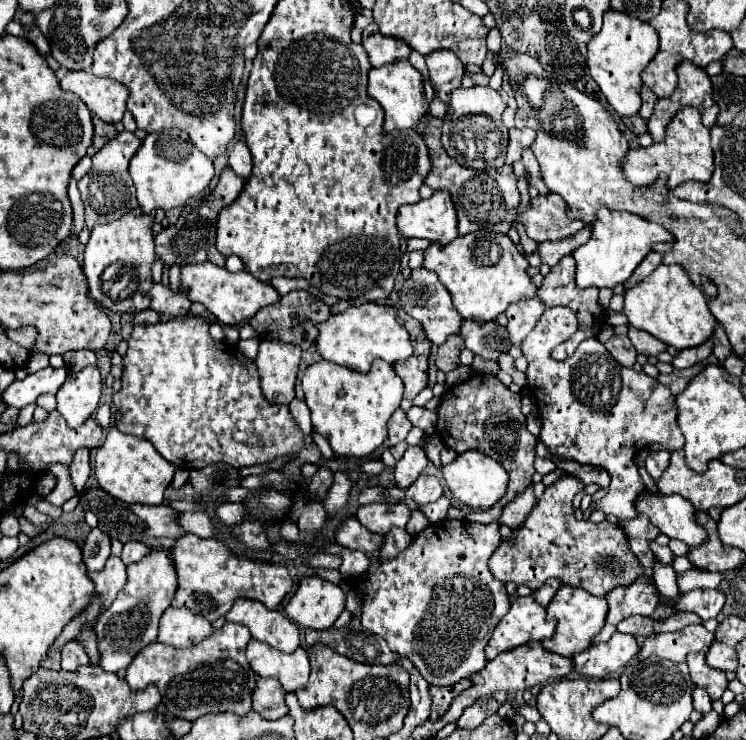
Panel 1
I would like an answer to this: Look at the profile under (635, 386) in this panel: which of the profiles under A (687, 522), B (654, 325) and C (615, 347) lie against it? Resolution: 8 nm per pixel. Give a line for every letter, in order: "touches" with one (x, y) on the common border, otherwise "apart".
A: touches (636, 500)
B: apart
C: touches (615, 358)

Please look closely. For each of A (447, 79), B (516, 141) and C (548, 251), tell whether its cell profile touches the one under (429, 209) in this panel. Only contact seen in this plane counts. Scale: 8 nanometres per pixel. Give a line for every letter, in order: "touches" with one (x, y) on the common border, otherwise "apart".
A: apart
B: apart
C: apart

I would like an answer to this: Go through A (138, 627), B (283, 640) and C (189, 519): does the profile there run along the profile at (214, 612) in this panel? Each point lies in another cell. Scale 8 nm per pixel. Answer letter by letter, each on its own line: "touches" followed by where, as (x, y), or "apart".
A: touches (176, 576)
B: touches (252, 599)
C: touches (199, 536)

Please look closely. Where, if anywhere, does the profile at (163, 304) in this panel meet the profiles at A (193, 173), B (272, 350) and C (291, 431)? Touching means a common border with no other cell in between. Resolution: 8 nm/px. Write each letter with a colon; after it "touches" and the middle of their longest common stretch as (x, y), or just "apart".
A: apart
B: apart
C: touches (169, 317)

